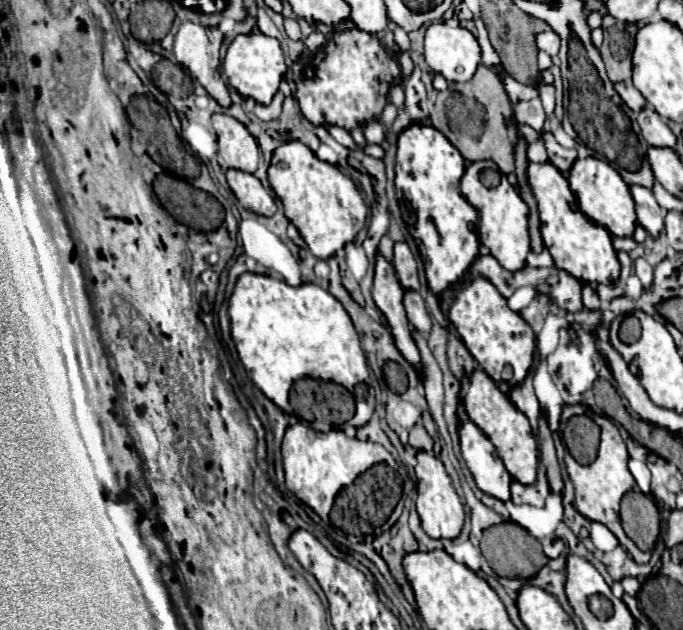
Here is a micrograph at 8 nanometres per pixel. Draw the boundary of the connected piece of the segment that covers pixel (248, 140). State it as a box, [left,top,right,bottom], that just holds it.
[212,116,258,174]

